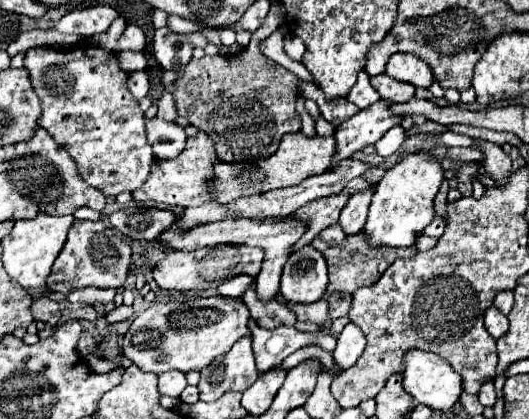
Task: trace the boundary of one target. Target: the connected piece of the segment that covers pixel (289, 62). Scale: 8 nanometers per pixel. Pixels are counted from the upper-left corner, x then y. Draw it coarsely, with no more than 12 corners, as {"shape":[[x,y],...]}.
{"shape":[[279,27],[261,43],[271,61],[291,69],[299,79],[313,83],[307,67],[285,55],[287,28]]}

